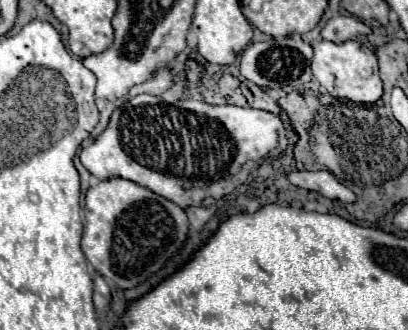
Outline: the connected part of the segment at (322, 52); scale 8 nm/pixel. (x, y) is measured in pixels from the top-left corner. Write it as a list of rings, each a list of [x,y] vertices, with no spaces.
[[[320,40],[314,44],[314,58],[312,58],[312,78],[320,82],[334,98],[346,98],[352,102],[366,102],[372,104],[382,96],[382,80],[378,76],[378,60],[368,46],[362,46],[356,40],[346,42],[330,42]]]

